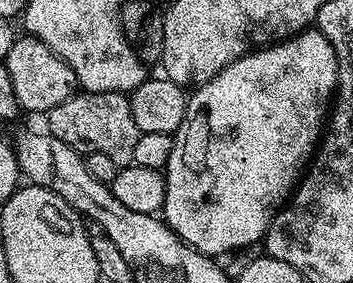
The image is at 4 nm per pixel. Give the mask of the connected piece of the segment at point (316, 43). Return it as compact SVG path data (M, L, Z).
M316 29L300 31L298 35L293 35L290 39L251 51L249 54L236 59L231 65L224 67L215 77L211 77L211 81L200 84L188 96L189 104L179 129L173 135L171 157L163 172L165 176L163 218L171 230L188 247L194 247L199 253L210 257L225 254L228 256L230 253L249 249L245 247L251 246L252 243L260 244L265 238L266 231L269 230L270 221L277 214L282 204L292 196L307 164L312 160L323 138L323 128L327 123L327 112L330 110L331 100L334 98L336 89L337 58L335 57L335 49L331 49L331 41L327 41L324 33Z

